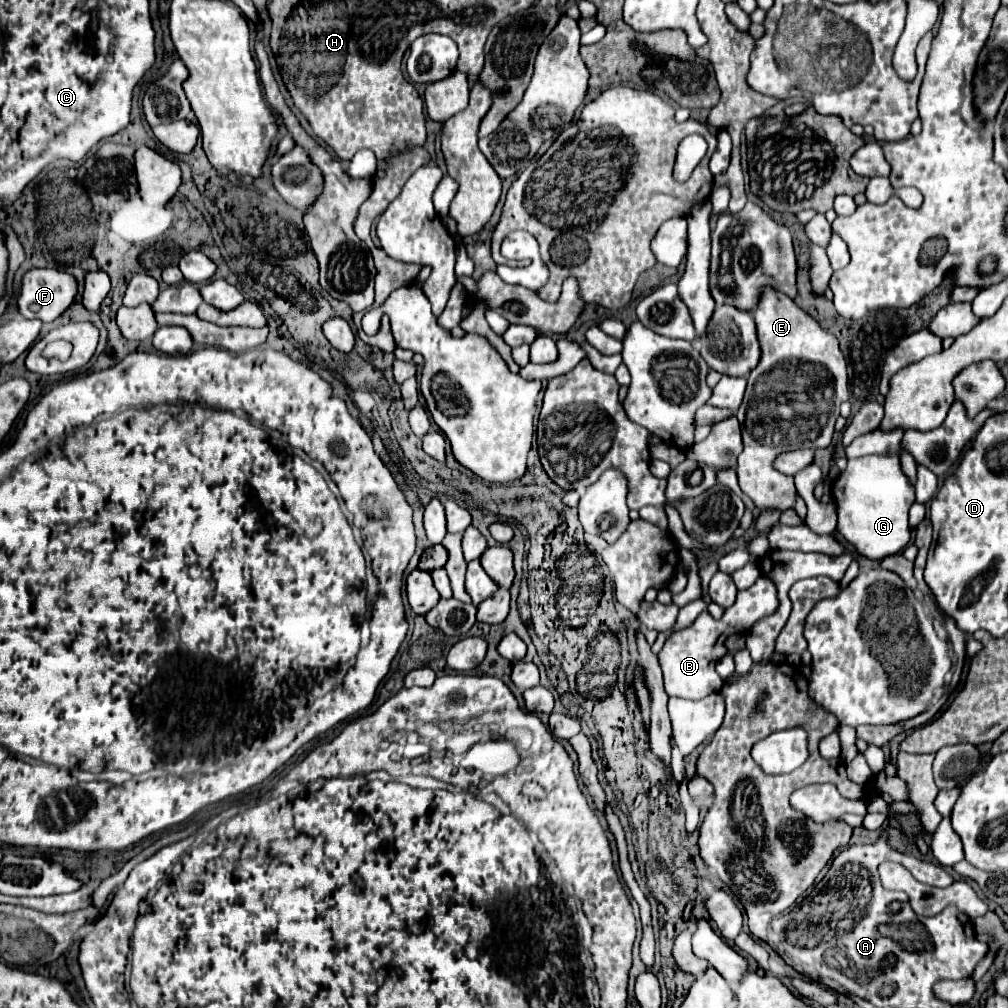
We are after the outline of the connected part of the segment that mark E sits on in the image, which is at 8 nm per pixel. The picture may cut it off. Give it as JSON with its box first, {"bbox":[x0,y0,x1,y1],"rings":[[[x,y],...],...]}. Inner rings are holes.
{"bbox":[736,288,848,510],"rings":[[[762,288],[754,320],[762,344],[762,358],[748,376],[744,402],[736,412],[744,438],[736,472],[742,492],[752,498],[758,508],[788,510],[794,506],[796,498],[794,478],[776,472],[772,460],[790,450],[830,446],[840,404],[848,400],[846,360],[838,348],[836,336],[822,330],[792,298],[774,292],[774,288]]]}

